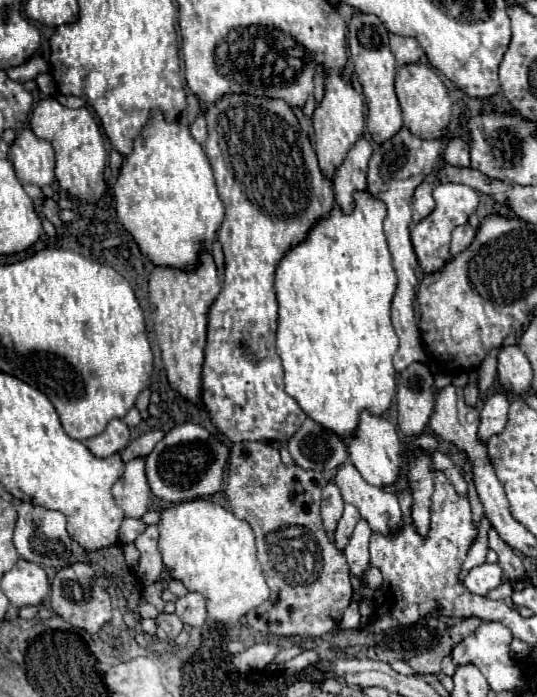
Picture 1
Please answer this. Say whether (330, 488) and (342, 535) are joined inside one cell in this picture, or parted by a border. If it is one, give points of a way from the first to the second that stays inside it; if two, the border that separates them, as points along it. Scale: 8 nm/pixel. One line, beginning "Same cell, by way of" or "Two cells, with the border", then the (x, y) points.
Two cells, with the border (332, 538), (334, 532), (336, 531), (336, 526), (338, 525), (340, 518), (342, 517), (345, 503)

